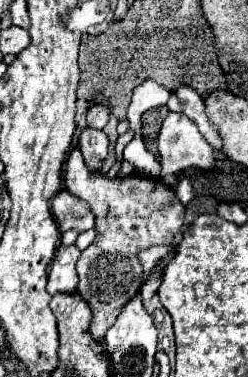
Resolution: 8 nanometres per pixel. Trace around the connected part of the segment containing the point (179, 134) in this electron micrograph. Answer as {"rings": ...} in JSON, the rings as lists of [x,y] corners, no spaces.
{"rings":[[[169,112],[159,133],[159,155],[163,175],[195,167],[201,171],[213,171],[215,157],[213,147],[205,143],[197,125],[184,113]]]}

